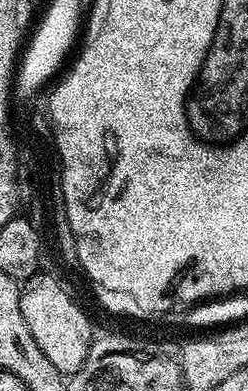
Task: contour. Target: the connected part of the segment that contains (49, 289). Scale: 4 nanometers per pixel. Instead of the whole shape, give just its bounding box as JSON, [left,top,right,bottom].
[21,273,95,375]

